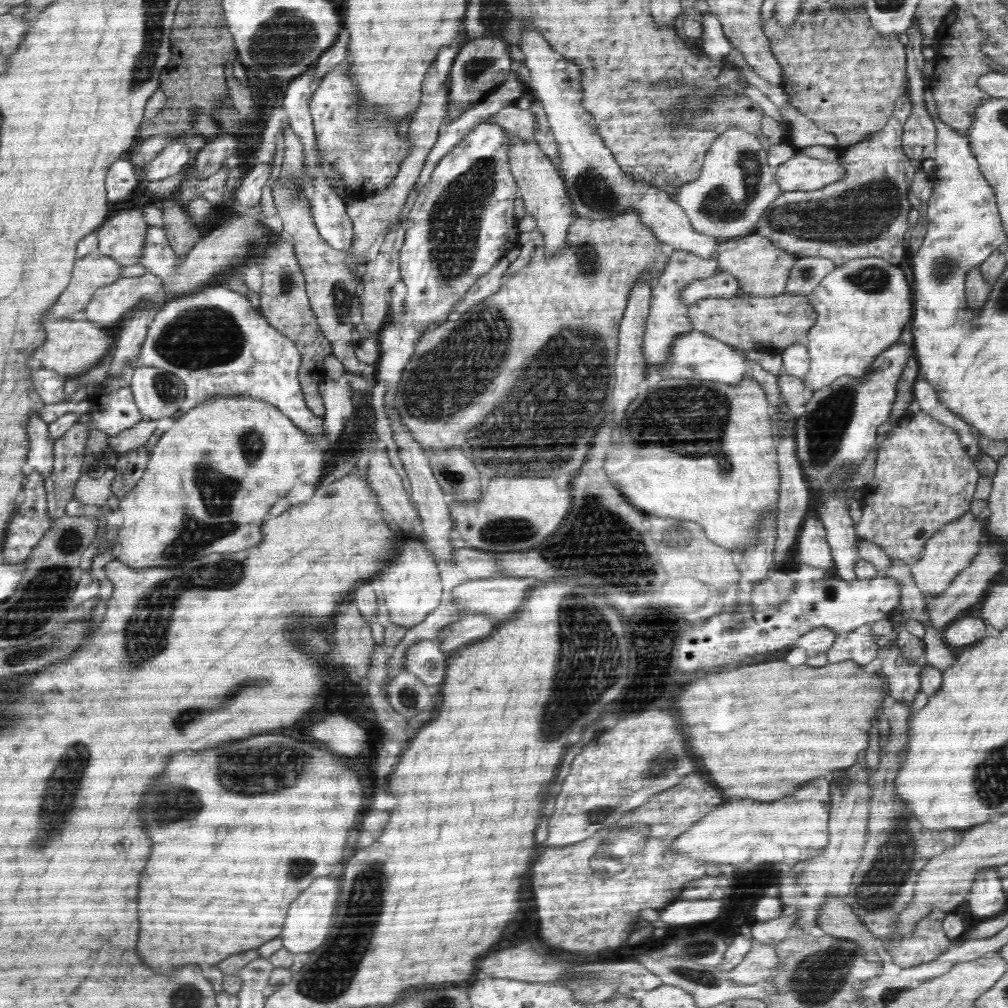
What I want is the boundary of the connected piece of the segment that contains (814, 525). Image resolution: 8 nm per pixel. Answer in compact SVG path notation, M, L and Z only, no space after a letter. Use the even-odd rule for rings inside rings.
M817 515L806 518L796 549L800 563L808 564L816 569L818 574L835 576L834 559L827 541L827 532Z

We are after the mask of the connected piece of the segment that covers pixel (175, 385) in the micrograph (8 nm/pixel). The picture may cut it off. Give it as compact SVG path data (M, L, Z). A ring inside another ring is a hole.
M154 366L136 368L129 387L138 411L152 420L174 416L186 401L184 381Z

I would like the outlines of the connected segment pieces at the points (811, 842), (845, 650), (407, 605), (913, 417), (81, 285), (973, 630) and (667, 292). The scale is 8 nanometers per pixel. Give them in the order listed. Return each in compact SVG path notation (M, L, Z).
M738 800L718 806L696 822L690 830L680 834L670 852L690 856L708 864L730 864L732 868L757 871L767 864L787 873L796 862L808 858L808 850L820 850L828 844L828 808L822 806L790 806L784 810L774 810L778 806L768 802Z
M868 624L839 634L834 644L825 651L828 662L836 663L844 660L853 660L860 666L870 664L878 657L878 645L870 632Z
M406 542L398 556L384 568L382 572L384 582L384 598L390 611L390 622L412 628L424 622L425 616L430 614L443 600L444 582L439 575L437 560L432 556L425 542Z
M919 410L905 418L908 420L902 418L900 426L882 439L875 460L874 479L863 489L860 502L862 518L855 524L858 538L881 546L890 558L903 561L922 552L928 540L943 526L969 512L980 478L976 466L962 450L960 440L956 440L956 434L950 428L934 422L931 416Z
M88 254L80 258L74 266L70 286L64 290L62 298L58 298L50 312L58 319L81 317L82 310L88 306L98 288L122 278L120 267L112 257L102 254Z
M964 616L952 622L942 633L943 641L956 653L974 645L976 642L986 638L990 633L990 628L980 620L972 616Z
M674 249L669 260L668 268L660 276L658 284L652 288L652 302L649 304L650 310L643 336L644 358L647 359L650 368L652 368L652 365L662 368L662 365L667 361L667 357L670 356L674 339L678 335L693 330L693 324L689 318L688 303L680 297L682 296L682 290L688 284L692 284L694 280L708 278L708 276L712 276L718 271L718 263L715 258L705 259L686 250Z

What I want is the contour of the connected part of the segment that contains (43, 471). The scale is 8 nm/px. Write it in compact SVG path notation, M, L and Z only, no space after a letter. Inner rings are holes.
M32 415L26 426L28 426L26 436L30 441L28 466L32 466L46 480L52 474L52 468L54 468L53 448L55 440L50 437L48 423L38 415Z

